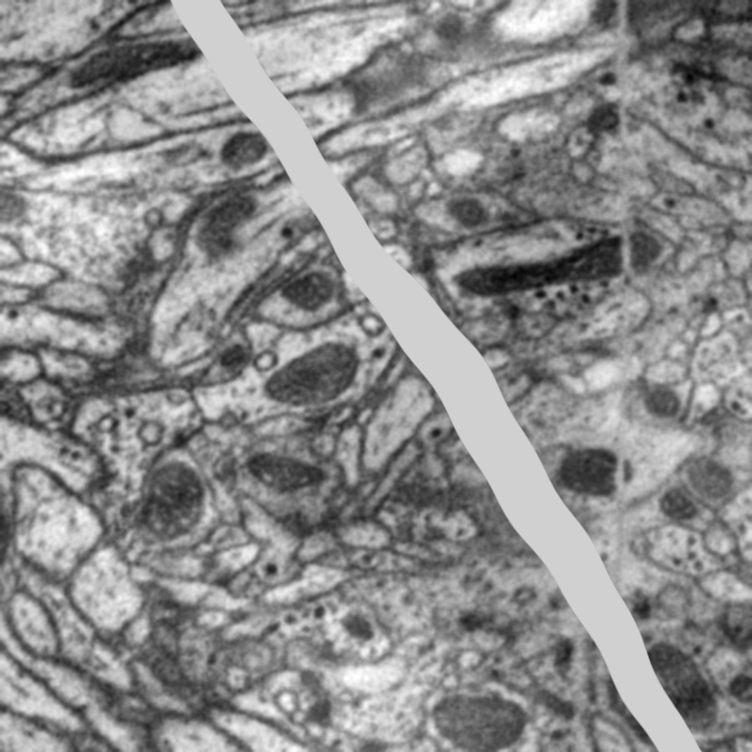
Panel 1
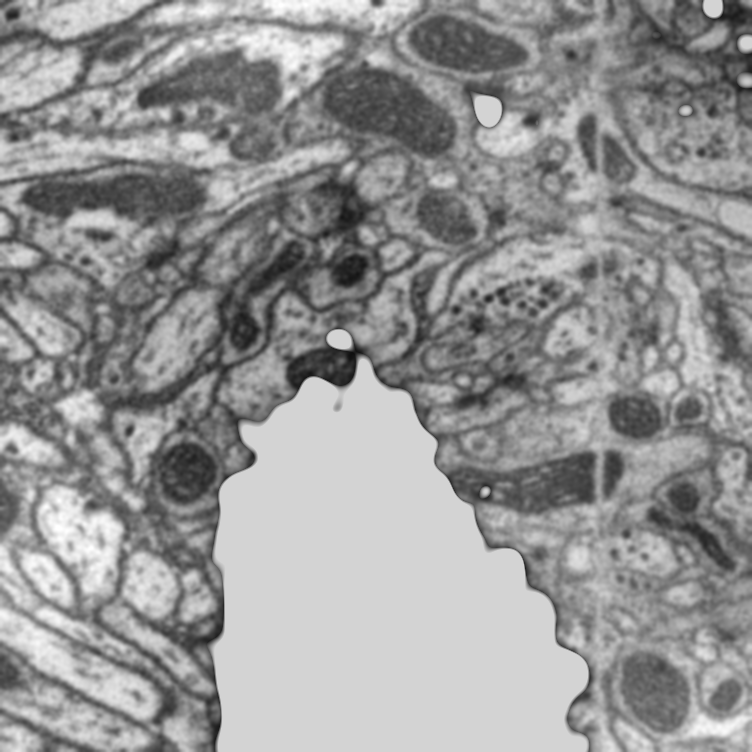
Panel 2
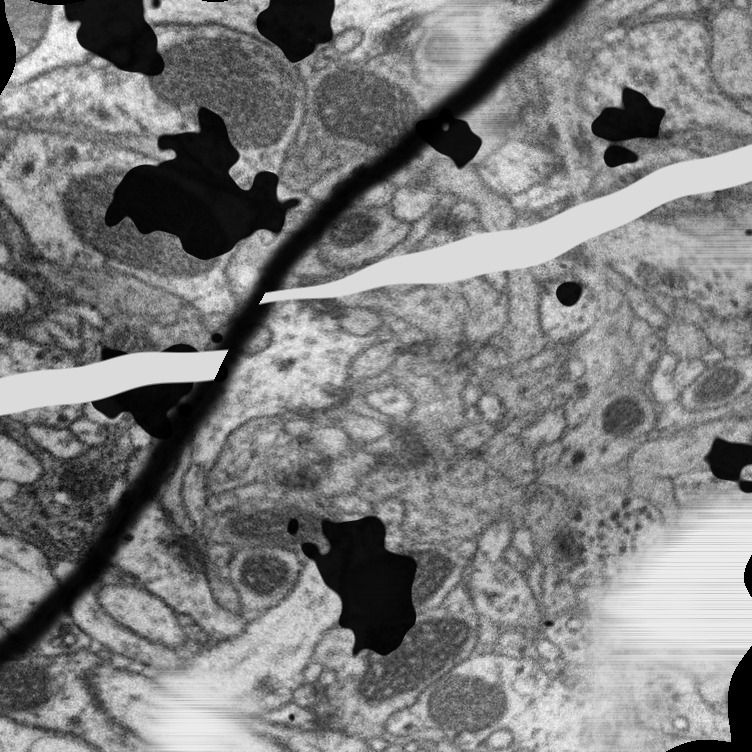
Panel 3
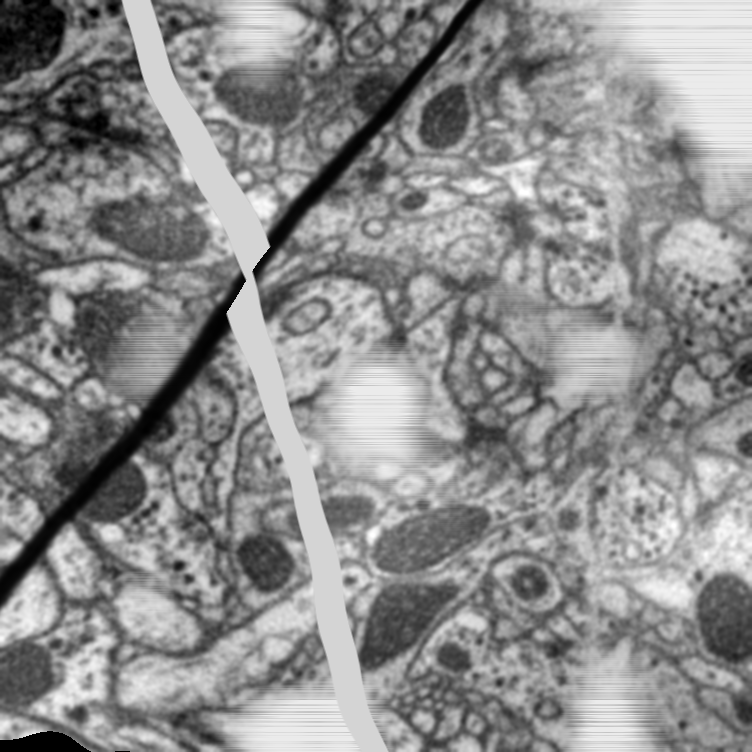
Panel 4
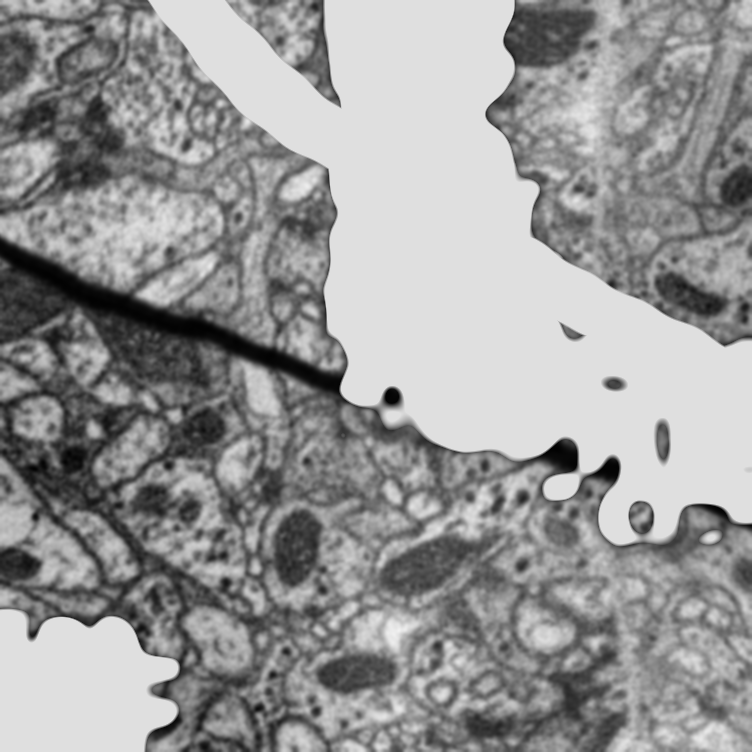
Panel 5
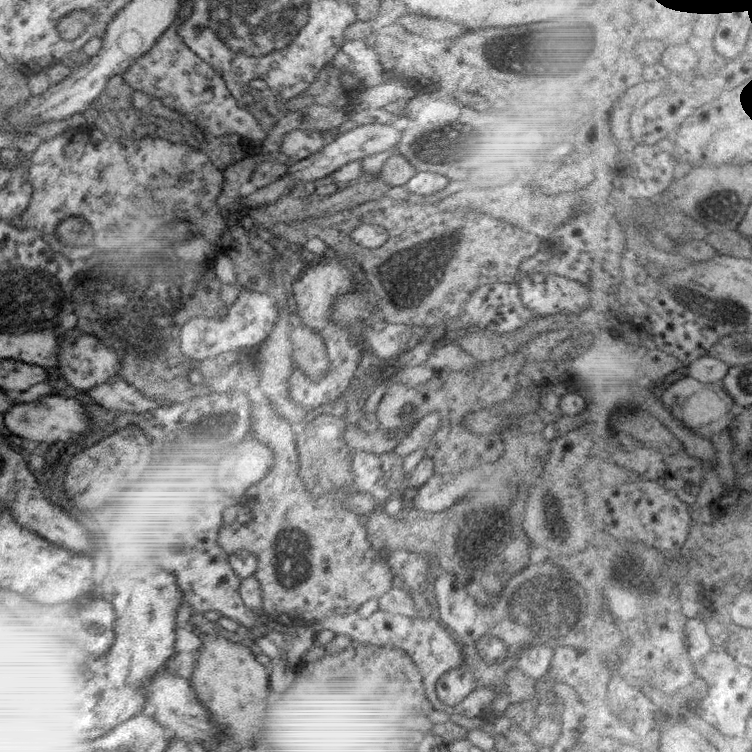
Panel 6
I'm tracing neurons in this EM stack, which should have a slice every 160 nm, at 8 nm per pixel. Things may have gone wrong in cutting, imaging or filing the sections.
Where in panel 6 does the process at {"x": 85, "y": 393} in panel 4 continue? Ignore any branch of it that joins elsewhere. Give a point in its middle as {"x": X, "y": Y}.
{"x": 118, "y": 395}

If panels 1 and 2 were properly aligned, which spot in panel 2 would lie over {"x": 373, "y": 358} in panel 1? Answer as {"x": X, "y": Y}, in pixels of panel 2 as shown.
{"x": 394, "y": 344}

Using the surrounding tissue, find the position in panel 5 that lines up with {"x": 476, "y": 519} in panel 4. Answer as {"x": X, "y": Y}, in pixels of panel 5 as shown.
{"x": 460, "y": 545}

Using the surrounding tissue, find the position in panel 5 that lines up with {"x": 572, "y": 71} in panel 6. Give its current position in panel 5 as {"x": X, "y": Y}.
{"x": 568, "y": 51}

